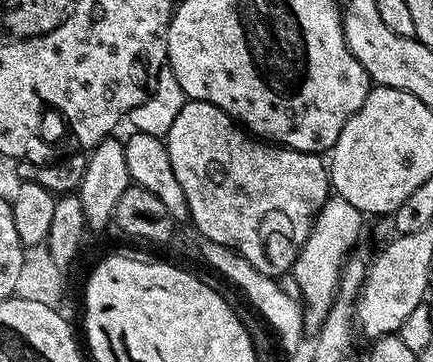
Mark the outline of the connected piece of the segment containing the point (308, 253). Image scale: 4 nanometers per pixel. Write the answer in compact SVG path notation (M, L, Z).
M331 196L317 213L312 232L304 242L291 271L291 278L294 278L297 284L300 292L298 295L304 308L303 328L306 335L316 335L321 329L325 313L329 311L336 295L344 259L356 247L354 245L361 234L363 222L365 216L353 204L339 196Z

